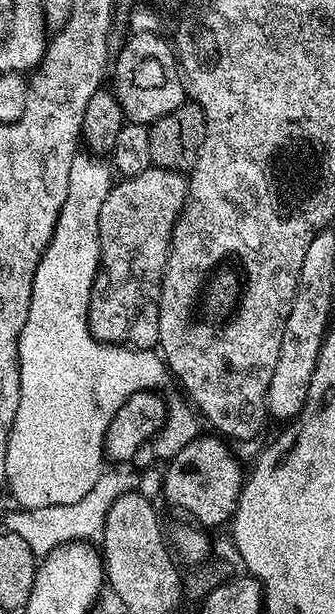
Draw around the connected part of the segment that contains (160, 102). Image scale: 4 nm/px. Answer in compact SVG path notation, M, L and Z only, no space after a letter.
M134 32L126 39L122 49L111 64L111 91L117 97L126 121L152 122L163 114L171 114L180 104L186 103L185 81L181 78L181 69L168 39L157 32Z

